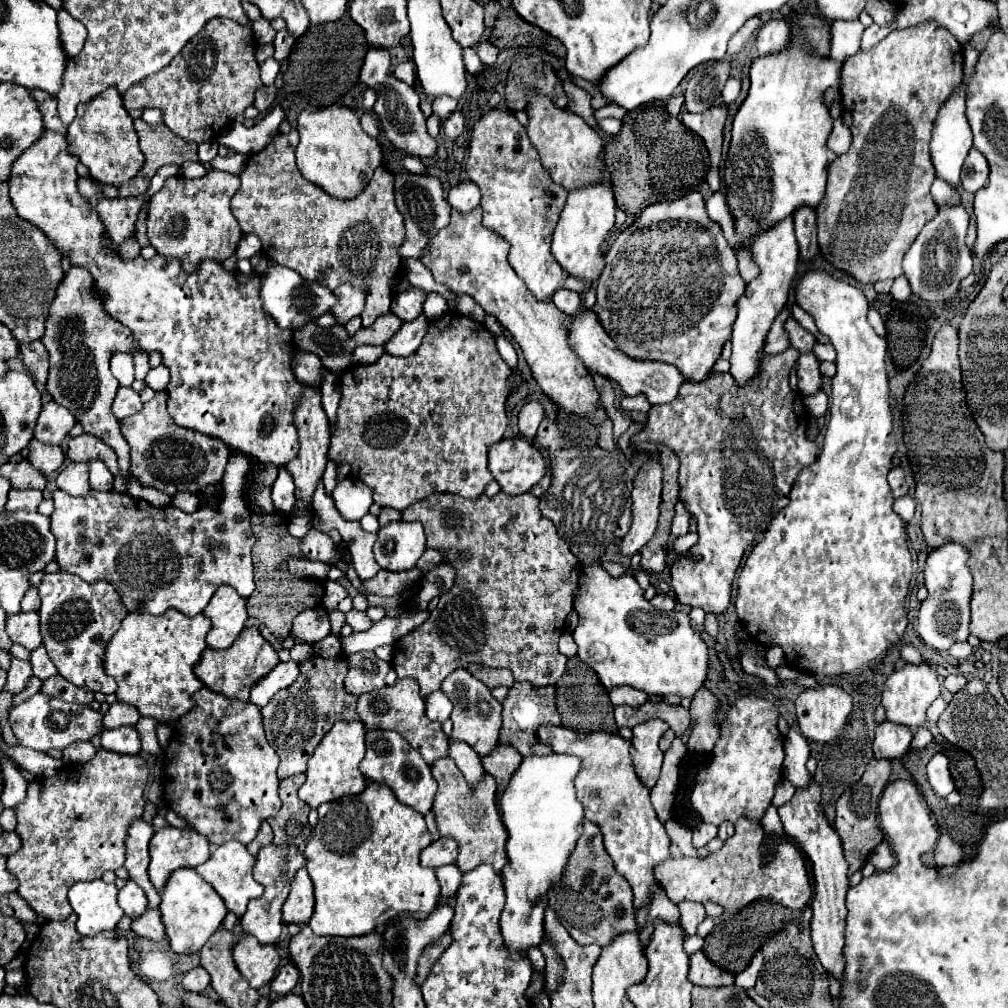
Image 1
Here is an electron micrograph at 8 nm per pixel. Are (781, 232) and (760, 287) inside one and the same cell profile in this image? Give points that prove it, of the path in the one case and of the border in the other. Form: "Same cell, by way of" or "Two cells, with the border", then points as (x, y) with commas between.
Same cell, by way of (785, 241), (774, 256)

